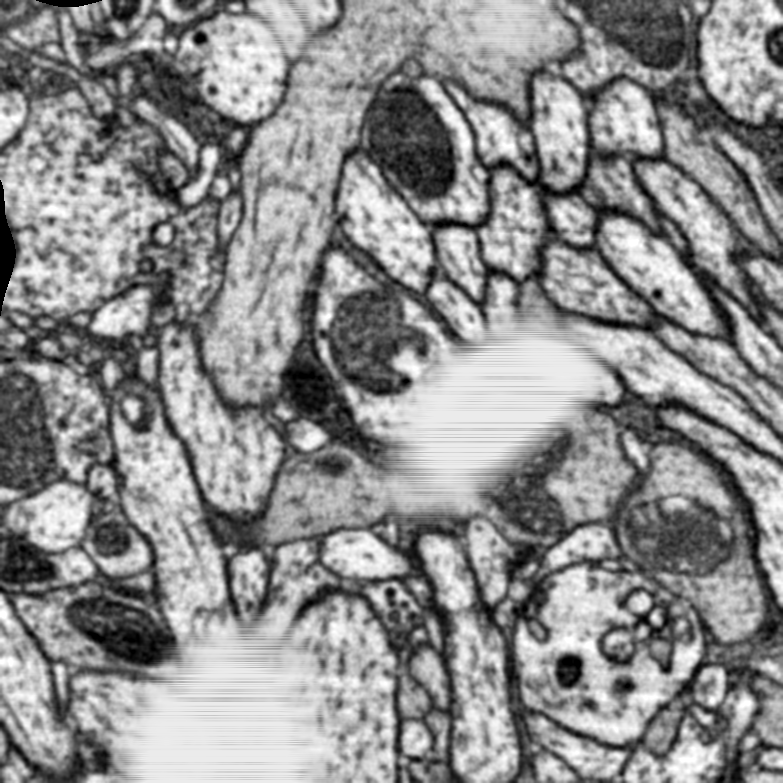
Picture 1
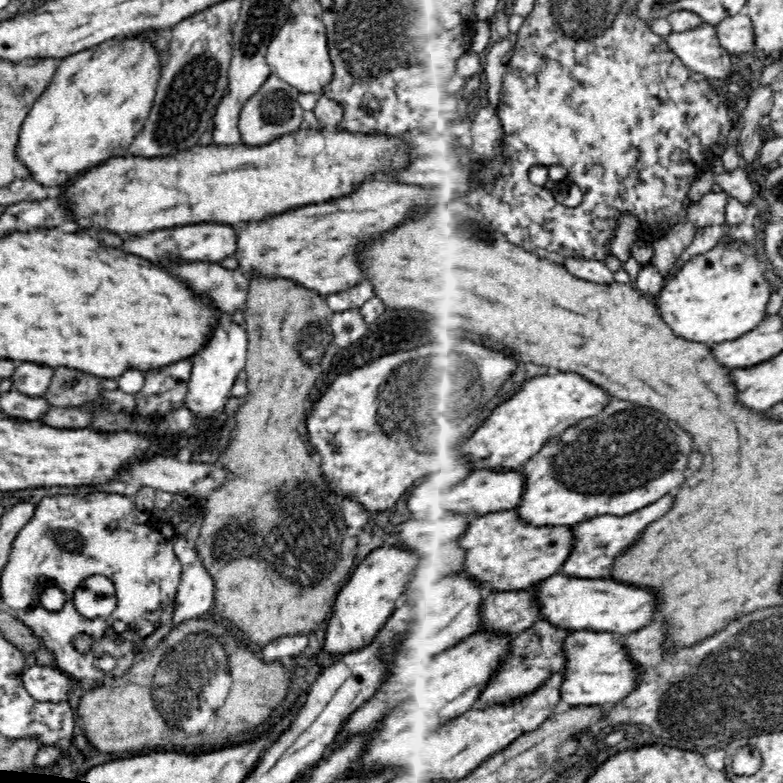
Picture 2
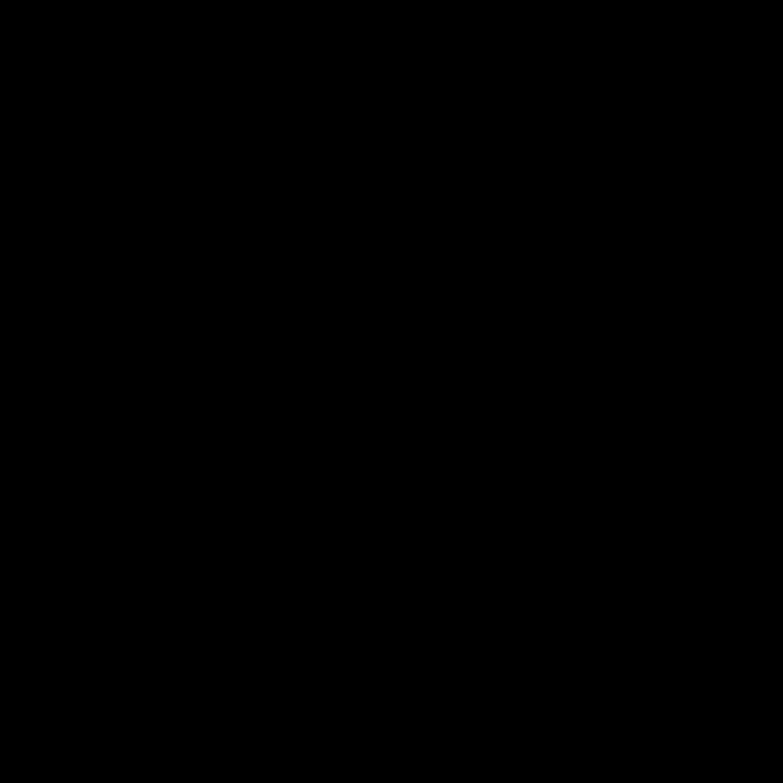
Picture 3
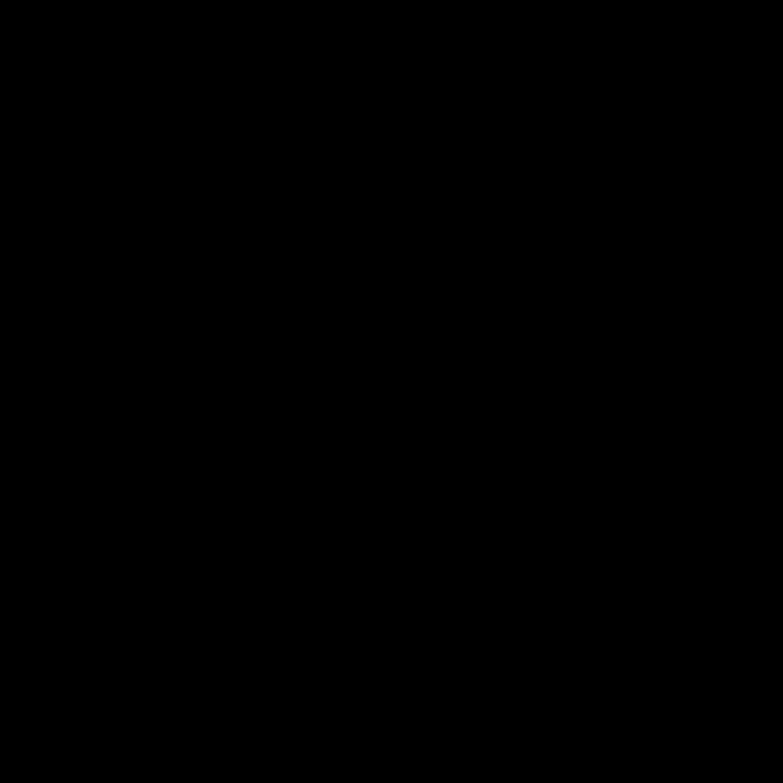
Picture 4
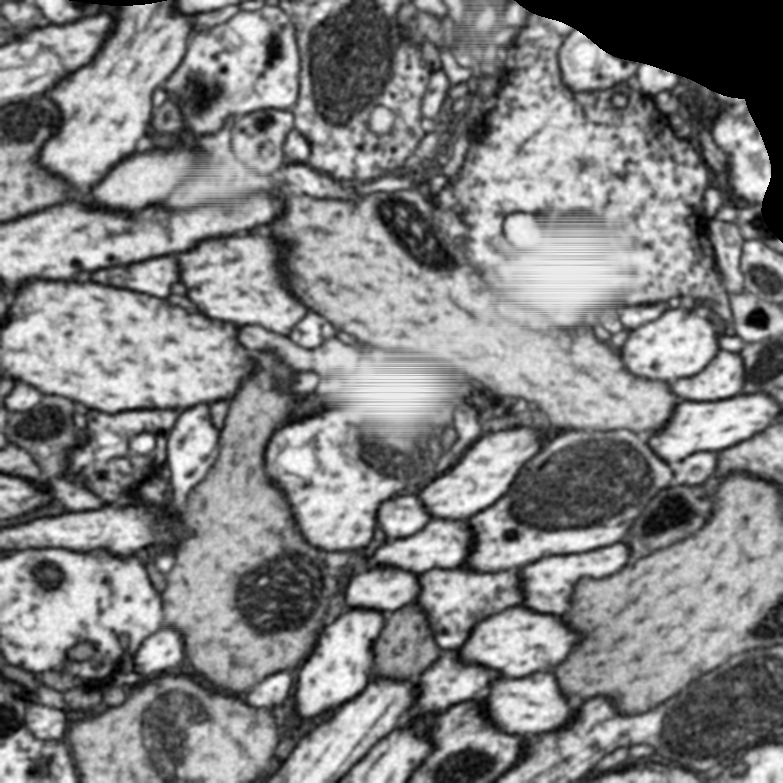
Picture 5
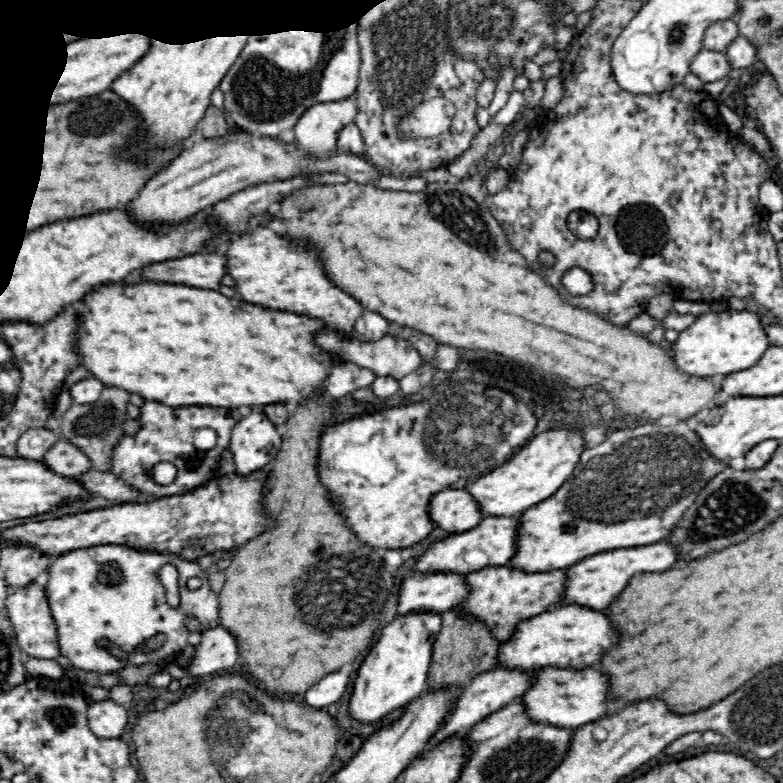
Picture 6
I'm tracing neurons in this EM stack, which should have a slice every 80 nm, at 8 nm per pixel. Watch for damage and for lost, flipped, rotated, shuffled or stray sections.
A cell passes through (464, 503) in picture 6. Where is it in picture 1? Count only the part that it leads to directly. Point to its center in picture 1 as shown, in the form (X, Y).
(462, 313)

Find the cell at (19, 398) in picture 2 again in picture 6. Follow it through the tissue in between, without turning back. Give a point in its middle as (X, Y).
(33, 445)

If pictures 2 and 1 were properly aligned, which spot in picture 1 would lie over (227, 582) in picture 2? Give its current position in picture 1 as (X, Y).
(584, 516)

